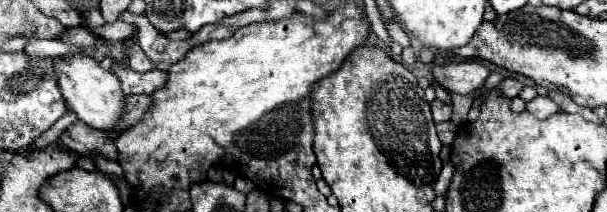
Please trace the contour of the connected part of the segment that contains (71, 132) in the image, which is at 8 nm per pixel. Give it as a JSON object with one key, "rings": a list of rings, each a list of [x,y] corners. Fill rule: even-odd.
{"rings":[[[76,121],[70,125],[62,135],[60,141],[66,143],[66,147],[74,149],[80,155],[102,155],[106,159],[116,161],[116,135],[106,135],[104,131],[94,131],[92,127],[86,127],[86,123]]]}

